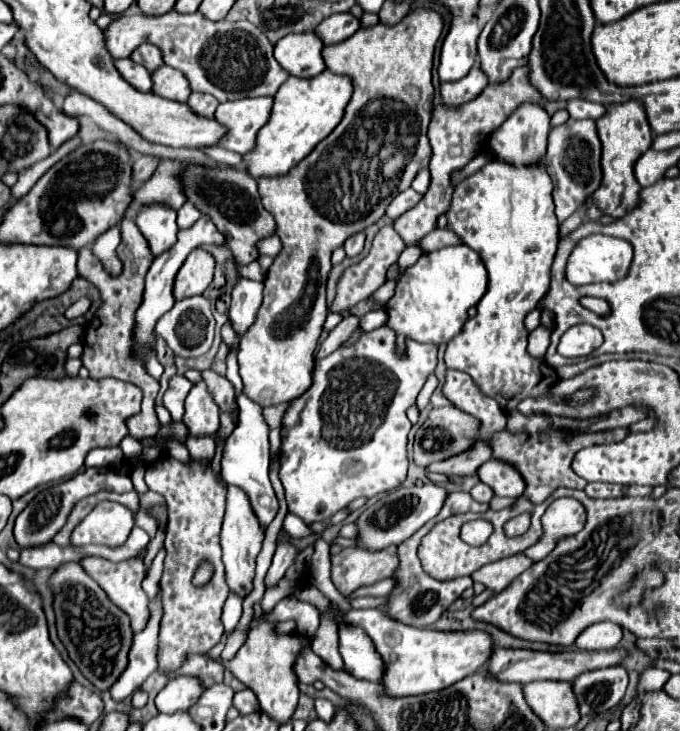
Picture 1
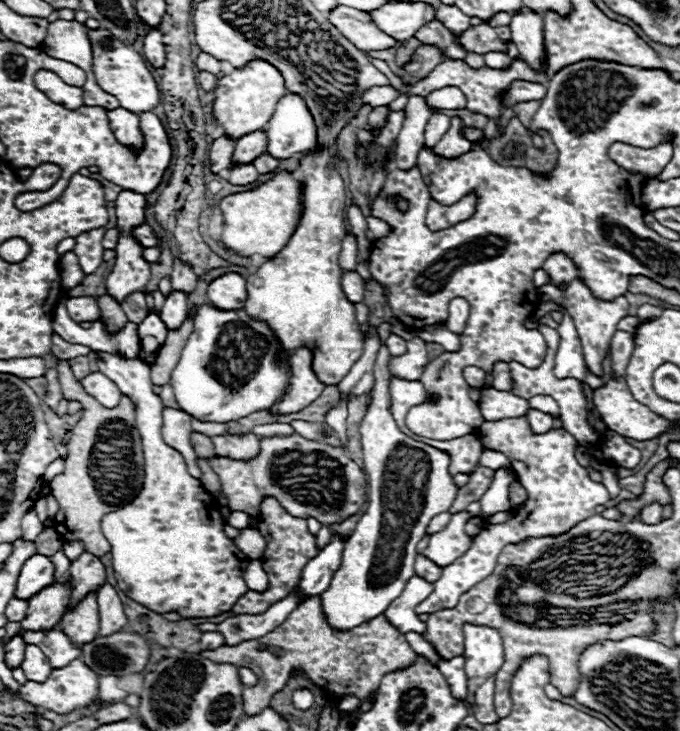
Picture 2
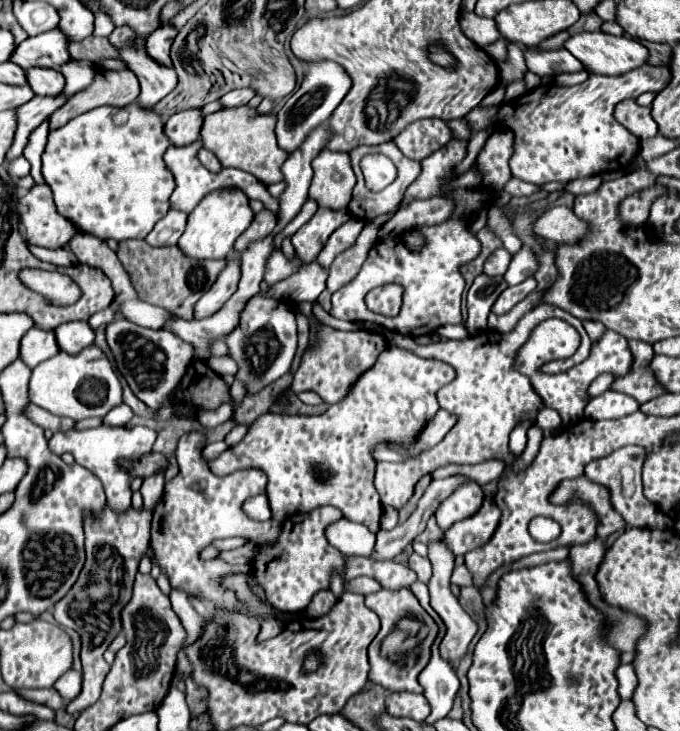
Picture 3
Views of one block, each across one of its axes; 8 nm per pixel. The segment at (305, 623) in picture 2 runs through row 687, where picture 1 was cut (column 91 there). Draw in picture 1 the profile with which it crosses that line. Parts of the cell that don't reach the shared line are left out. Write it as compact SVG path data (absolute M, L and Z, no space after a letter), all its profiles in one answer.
M124 216L120 222L120 232L122 232L122 242L118 246L118 256L124 264L124 270L120 276L108 276L102 268L102 264L92 256L90 248L82 248L78 252L78 276L82 276L84 280L88 280L90 284L94 284L100 292L102 304L96 310L94 318L88 322L86 330L84 330L84 354L82 354L82 366L88 368L90 378L92 380L100 380L100 378L116 378L116 380L124 380L130 384L136 384L142 392L144 392L144 400L142 400L142 410L138 414L134 414L132 418L126 420L128 426L128 434L134 438L148 438L154 436L158 432L158 418L154 412L154 400L158 394L158 380L154 380L152 376L148 376L148 372L144 370L142 362L136 362L132 358L132 326L134 326L134 312L142 302L142 292L144 292L144 276L152 264L152 256L150 256L150 248L146 238L142 236L142 232L138 230L138 226L134 224L132 218Z

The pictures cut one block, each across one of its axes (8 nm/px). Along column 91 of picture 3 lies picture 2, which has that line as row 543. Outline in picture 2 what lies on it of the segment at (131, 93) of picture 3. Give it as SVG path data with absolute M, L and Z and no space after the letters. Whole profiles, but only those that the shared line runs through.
M68 360L58 362L58 380L64 398L82 402L84 414L70 438L64 472L50 482L50 492L60 504L60 512L54 516L54 528L64 540L82 540L86 552L104 556L110 552L110 542L100 530L102 516L128 506L138 496L144 482L144 456L136 428L136 410L128 396L124 396L116 408L98 404L74 378Z

